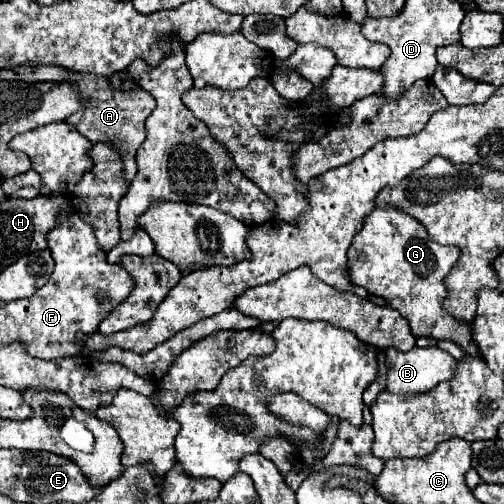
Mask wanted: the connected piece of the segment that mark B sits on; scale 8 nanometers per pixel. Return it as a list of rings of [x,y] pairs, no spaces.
[[[413,346],[407,352],[401,352],[397,348],[387,348],[385,350],[385,364],[387,364],[387,390],[395,392],[395,394],[419,394],[419,392],[427,392],[431,388],[435,388],[439,382],[449,380],[453,376],[455,370],[455,358],[451,354],[447,354],[445,350],[437,348],[437,346],[427,346],[427,348],[419,348]]]

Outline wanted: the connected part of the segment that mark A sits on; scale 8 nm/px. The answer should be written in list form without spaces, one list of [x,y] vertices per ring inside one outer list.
[[[85,74],[83,76],[83,100],[87,100],[87,108],[83,112],[77,112],[67,118],[67,124],[75,126],[79,134],[89,138],[91,142],[97,140],[117,140],[119,142],[119,152],[125,164],[125,184],[129,186],[137,166],[135,166],[135,152],[145,140],[145,120],[149,114],[155,110],[155,98],[147,94],[145,90],[135,90],[135,92],[119,92],[113,90],[107,84],[107,78],[95,76],[95,74]]]

